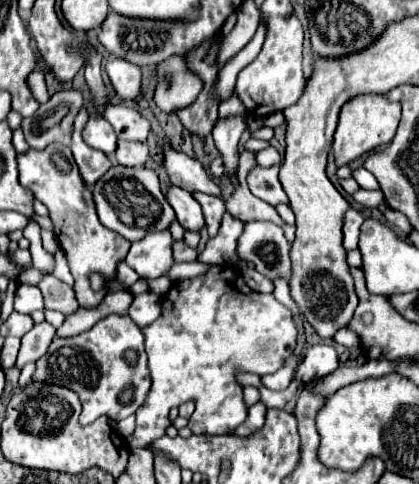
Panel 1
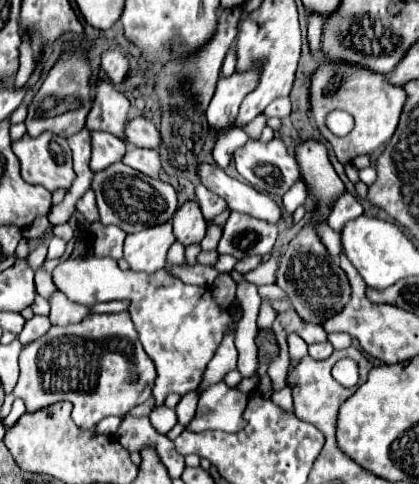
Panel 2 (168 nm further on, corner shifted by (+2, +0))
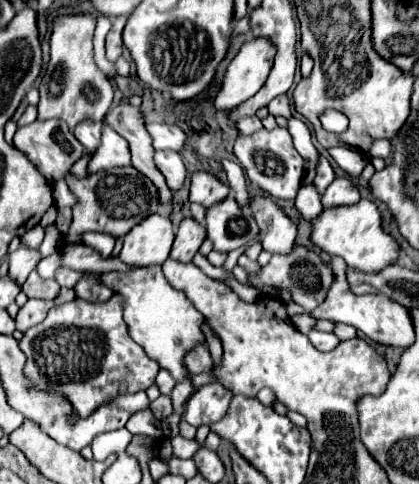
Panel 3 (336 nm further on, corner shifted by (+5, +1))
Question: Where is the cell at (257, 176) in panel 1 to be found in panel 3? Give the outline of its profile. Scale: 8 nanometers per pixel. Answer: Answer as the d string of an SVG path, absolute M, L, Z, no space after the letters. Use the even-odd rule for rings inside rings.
M272 129L272 131L258 131L246 137L238 137L234 143L234 155L240 163L240 167L244 169L246 177L258 185L262 191L270 193L276 199L294 199L298 189L300 189L300 181L304 177L304 167L302 167L302 159L296 153L294 145L292 145L292 137L288 133L288 129Z

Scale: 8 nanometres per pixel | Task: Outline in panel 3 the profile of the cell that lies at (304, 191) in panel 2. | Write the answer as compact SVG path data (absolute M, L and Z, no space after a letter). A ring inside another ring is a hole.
M292 117L292 119L288 119L288 131L292 133L296 151L300 151L300 157L304 157L304 171L306 171L306 175L304 175L302 187L312 185L314 177L316 177L316 167L318 167L318 151L314 147L310 129L308 129L308 125L304 121Z

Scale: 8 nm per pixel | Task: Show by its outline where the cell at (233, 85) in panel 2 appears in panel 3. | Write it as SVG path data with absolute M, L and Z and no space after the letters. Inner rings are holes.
M268 39L244 41L238 55L228 65L220 91L214 97L216 111L228 111L250 99L264 85L272 63L276 47Z

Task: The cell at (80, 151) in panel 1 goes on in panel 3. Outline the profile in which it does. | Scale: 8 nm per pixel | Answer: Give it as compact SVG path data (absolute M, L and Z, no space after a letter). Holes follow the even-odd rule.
M82 121L76 125L74 135L84 145L86 153L94 153L94 149L100 145L100 131L102 131L102 123Z

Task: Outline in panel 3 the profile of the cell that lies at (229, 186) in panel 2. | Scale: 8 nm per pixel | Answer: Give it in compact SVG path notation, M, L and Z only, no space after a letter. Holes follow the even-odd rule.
M250 197L250 211L260 225L260 243L268 253L290 253L296 239L296 223L272 197Z

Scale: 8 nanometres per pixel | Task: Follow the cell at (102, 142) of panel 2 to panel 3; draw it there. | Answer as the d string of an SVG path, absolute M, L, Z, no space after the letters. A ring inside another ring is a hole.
M104 125L102 143L94 151L94 155L88 163L88 173L104 171L104 169L110 169L110 167L122 167L122 165L130 165L128 143L114 129Z

